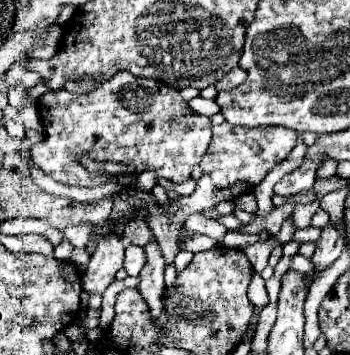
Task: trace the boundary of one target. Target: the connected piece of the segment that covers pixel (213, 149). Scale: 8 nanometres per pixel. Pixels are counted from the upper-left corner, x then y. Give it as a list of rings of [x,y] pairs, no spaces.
[[[222,122],[214,126],[212,142],[208,146],[208,152],[204,154],[200,168],[206,168],[204,174],[208,174],[216,188],[230,188],[238,182],[246,182],[250,186],[258,186],[264,176],[280,162],[284,160],[290,150],[294,148],[298,138],[298,132],[292,132],[288,128],[280,126],[232,126],[228,122]]]

